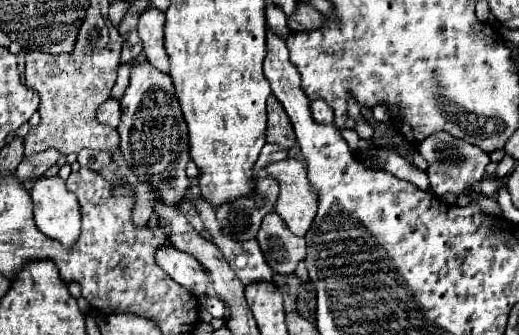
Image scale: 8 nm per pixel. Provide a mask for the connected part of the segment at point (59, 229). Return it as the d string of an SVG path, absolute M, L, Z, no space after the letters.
M40 177L32 185L36 227L50 239L72 247L80 235L80 205L74 193L66 189L66 181L56 177Z

